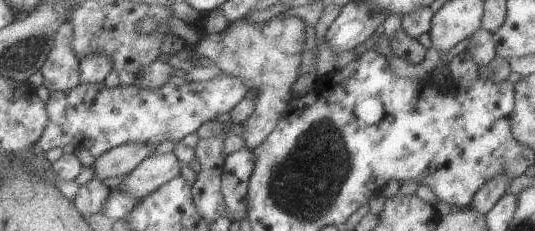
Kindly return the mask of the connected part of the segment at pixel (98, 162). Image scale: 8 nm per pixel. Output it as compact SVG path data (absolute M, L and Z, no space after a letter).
M127 143L112 148L95 159L95 162L87 170L87 174L88 176L93 175L99 180L109 177L117 178L123 174L128 175L153 154L155 147L155 145L145 143Z

